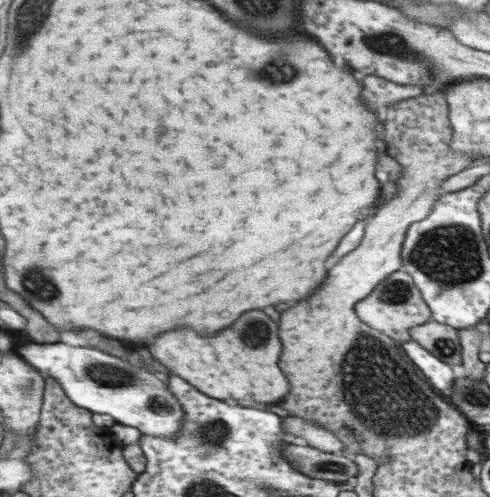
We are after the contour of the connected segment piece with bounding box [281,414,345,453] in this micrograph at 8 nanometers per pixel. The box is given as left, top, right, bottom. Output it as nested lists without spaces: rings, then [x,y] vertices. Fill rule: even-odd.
[[[290,414],[289,416],[281,417],[281,427],[287,433],[291,433],[294,441],[321,449],[323,452],[337,453],[343,450],[345,445],[329,431],[329,428],[295,415]]]

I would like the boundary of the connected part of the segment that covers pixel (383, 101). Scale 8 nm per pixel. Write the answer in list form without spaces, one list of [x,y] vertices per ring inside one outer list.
[[[373,75],[363,76],[361,84],[363,84],[361,102],[365,102],[365,106],[371,112],[377,112],[379,108],[387,108],[387,106],[391,108],[399,100],[415,98],[422,94],[421,86],[411,86],[411,84],[401,86]]]

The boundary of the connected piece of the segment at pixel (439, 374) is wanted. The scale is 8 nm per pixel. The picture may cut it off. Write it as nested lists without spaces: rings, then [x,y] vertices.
[[[407,340],[401,343],[401,346],[405,348],[405,352],[409,352],[409,360],[413,360],[417,368],[421,368],[421,373],[425,374],[425,378],[429,380],[429,384],[433,384],[433,388],[437,388],[445,395],[451,392],[454,379],[453,370],[448,364],[433,356],[428,349],[421,348],[421,345],[413,340]]]

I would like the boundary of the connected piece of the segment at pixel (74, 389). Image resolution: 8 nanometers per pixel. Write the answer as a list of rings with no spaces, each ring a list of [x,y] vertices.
[[[23,344],[17,348],[17,352],[19,352],[18,356],[32,365],[32,368],[43,378],[53,378],[61,384],[68,399],[79,408],[85,408],[97,414],[107,414],[115,423],[137,428],[141,434],[155,436],[155,438],[175,438],[181,428],[183,409],[173,396],[173,392],[167,390],[167,386],[153,372],[147,372],[142,366],[129,364],[127,358],[121,360],[121,358],[109,356],[93,348],[75,348],[75,346],[65,346],[65,344],[49,344],[49,346],[47,344]]]

